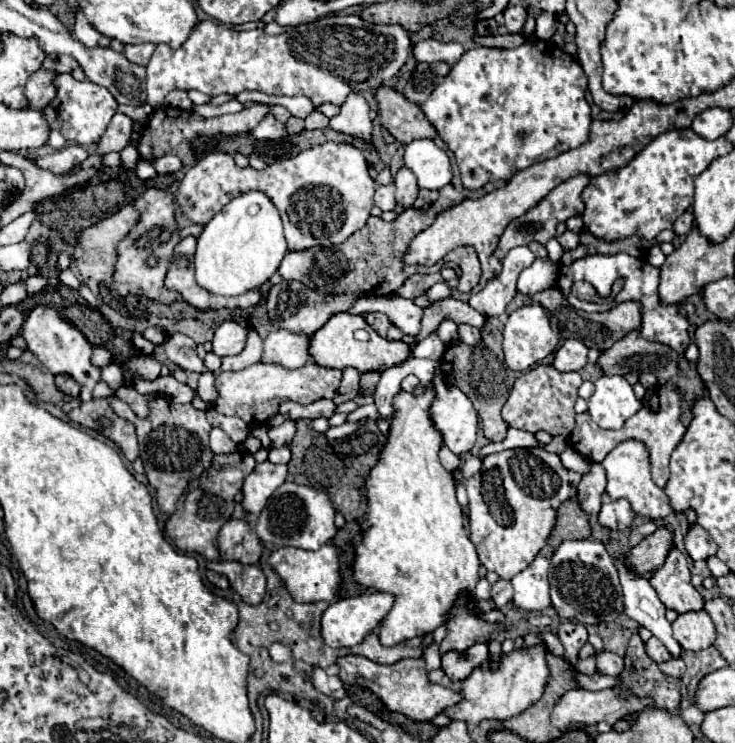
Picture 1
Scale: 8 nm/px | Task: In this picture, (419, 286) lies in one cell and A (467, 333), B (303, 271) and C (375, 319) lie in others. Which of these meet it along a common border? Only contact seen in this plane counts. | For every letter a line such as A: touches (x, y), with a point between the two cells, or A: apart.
A: apart
B: touches (405, 280)
C: apart

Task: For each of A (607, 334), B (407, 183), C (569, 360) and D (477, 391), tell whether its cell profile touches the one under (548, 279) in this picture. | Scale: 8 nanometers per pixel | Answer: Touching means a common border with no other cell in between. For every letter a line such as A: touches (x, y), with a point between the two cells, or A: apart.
A: touches (543, 290)
B: apart
C: apart
D: touches (523, 293)

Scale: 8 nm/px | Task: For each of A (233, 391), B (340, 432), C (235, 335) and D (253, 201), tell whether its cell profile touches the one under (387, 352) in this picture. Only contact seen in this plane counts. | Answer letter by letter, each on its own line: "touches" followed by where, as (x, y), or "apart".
A: touches (325, 367)
B: apart
C: apart
D: apart

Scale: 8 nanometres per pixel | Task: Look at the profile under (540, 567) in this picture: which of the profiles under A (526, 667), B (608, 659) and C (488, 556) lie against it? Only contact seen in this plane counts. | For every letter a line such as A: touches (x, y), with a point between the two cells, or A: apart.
A: apart
B: apart
C: touches (523, 569)

